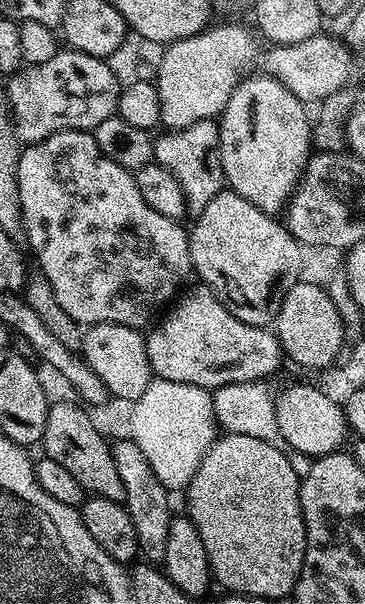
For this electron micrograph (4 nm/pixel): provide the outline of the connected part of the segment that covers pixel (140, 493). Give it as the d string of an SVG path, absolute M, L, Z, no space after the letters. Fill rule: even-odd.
M123 437L111 444L114 465L118 465L118 477L122 477L122 485L126 489L124 508L130 513L130 521L134 521L134 533L138 533L140 555L147 562L159 564L166 553L166 541L170 541L170 521L174 517L170 492L163 487L162 481L154 475L146 456L132 438Z

